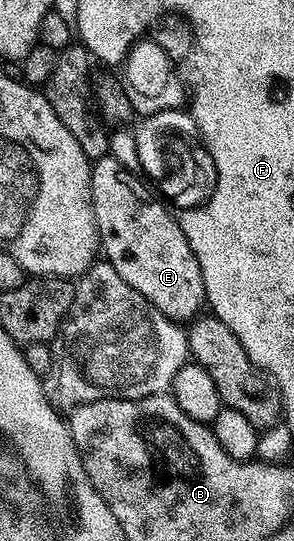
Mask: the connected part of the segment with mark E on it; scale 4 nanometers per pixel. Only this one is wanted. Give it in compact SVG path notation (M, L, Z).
M113 155L104 156L92 165L91 202L97 223L100 251L103 256L105 252L104 259L111 266L115 266L119 278L123 278L127 286L139 290L139 294L143 294L143 298L147 298L147 302L151 302L155 310L162 312L169 320L192 321L202 311L200 308L204 309L207 304L199 262L187 238L183 238L183 230L179 230L179 222L175 222L175 218L171 218L171 214L159 202L144 204L140 194L137 193L137 188L139 189L138 181L118 165Z

